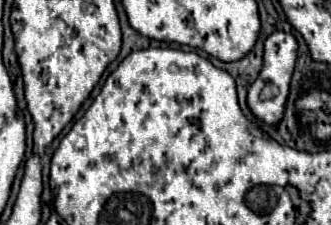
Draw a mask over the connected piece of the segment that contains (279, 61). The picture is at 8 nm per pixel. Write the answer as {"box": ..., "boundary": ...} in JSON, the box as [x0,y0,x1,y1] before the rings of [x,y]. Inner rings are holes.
{"box":[247,31,297,125],"boundary":[[[275,31],[265,39],[265,53],[263,53],[263,69],[255,83],[248,88],[247,105],[251,113],[269,125],[277,125],[283,119],[285,101],[290,92],[290,81],[297,59],[297,39],[291,33]],[[279,93],[279,95],[273,95]]]}

